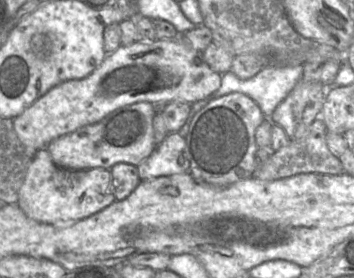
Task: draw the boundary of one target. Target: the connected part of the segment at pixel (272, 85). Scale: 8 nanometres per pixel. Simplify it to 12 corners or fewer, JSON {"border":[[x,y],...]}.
{"border":[[303,65],[265,67],[247,80],[222,74],[215,92],[191,104],[193,118],[233,92],[270,119],[301,80]]}

